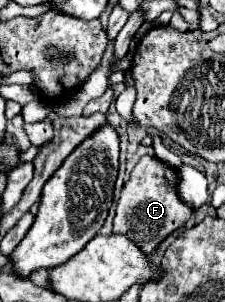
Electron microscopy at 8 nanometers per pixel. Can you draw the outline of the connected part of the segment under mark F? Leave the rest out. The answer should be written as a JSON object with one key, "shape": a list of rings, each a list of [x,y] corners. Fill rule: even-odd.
{"shape":[[[143,157],[131,171],[131,179],[121,191],[117,205],[117,215],[113,221],[113,233],[127,235],[135,245],[139,245],[147,255],[175,229],[183,227],[191,217],[193,209],[185,205],[177,195],[177,171],[157,157]]]}

